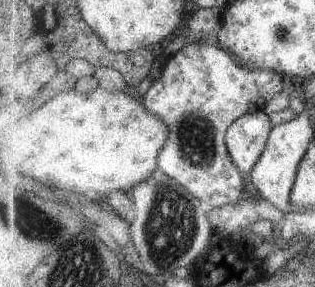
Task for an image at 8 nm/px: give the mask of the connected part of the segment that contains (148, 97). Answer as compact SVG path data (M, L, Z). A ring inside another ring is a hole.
M217 42L212 45L192 43L182 47L168 57L161 72L161 77L153 81L143 96L145 106L158 116L164 118L170 134L162 149L158 162L160 170L173 178L180 186L191 192L207 208L223 207L237 203L243 194L243 176L228 152L226 135L238 119L244 115L263 111L267 102L279 92L286 91L283 75L268 69L249 69L235 62L231 54L221 50Z

